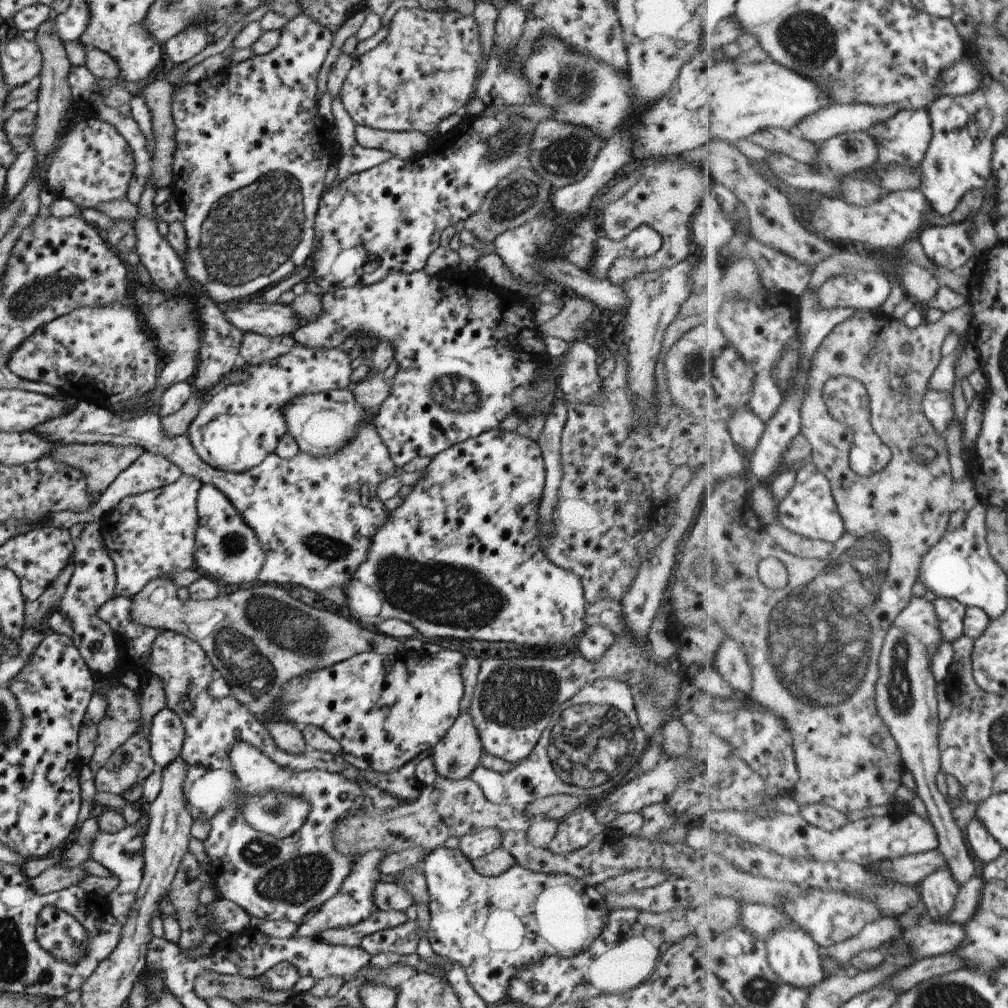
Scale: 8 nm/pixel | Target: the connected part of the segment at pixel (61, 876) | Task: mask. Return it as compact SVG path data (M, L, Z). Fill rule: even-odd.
M55 865L31 879L30 886L39 895L45 895L71 886L77 886L79 880L83 880L87 875L80 866L63 868L63 866Z

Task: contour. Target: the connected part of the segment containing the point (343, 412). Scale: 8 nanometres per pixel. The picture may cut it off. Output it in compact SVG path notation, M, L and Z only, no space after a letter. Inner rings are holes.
M351 387L347 389L334 389L328 392L317 392L299 396L283 406L283 418L287 433L295 442L298 452L305 452L307 456L321 458L325 454L331 456L339 448L343 448L347 442L351 442L363 424L375 426L375 413L363 410L353 394Z

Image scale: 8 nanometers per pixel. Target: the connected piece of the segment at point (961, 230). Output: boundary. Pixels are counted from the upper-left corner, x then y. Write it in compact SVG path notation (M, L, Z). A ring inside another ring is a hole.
M971 219L959 222L957 224L952 223L947 226L927 226L919 235L919 240L923 244L923 250L929 260L935 266L943 267L949 271L959 270L963 268L971 258L979 258L980 255L973 246L973 240L971 240Z

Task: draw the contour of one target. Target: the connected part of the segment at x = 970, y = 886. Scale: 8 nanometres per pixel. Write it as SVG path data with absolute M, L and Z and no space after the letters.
M975 876L967 884L960 888L958 902L955 904L954 914L950 922L956 924L967 924L977 916L979 907L982 906L985 881L983 876Z

